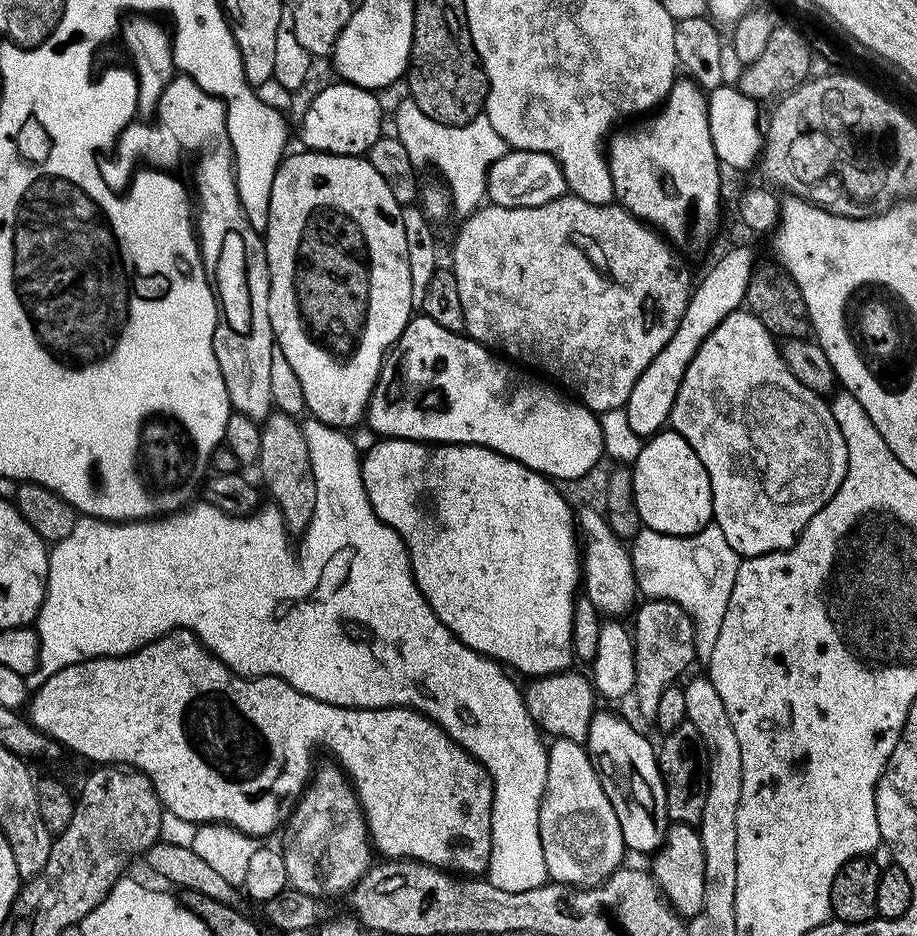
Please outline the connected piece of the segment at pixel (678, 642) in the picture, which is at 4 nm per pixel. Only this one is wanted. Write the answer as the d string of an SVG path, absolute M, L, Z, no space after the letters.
M651 598L643 602L645 604L641 603L634 612L634 617L636 616L634 701L636 700L642 711L654 714L658 710L658 701L662 699L662 690L673 687L677 683L676 676L682 675L696 660L696 626L692 621L692 615L674 602Z

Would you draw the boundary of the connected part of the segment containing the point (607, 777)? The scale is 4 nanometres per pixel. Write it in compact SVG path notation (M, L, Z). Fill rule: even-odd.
M600 710L590 722L586 747L614 806L614 814L618 814L625 845L631 851L633 848L636 852L655 853L664 842L670 817L668 795L664 793L664 780L656 764L657 749L654 744L622 717Z

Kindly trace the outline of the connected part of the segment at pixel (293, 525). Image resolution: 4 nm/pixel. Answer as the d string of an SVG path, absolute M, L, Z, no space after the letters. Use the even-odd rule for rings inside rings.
M276 410L273 411L271 415L266 415L262 421L262 427L260 431L260 454L258 459L258 469L260 468L260 476L264 479L263 487L266 489L268 487L268 492L272 495L271 503L280 510L280 517L284 519L284 527L288 529L289 533L292 534L303 534L308 531L308 525L312 523L314 518L314 510L316 509L316 479L312 473L312 467L310 466L310 456L306 450L306 440L304 438L304 431L301 428L301 425L297 423L293 417L287 416L285 412Z

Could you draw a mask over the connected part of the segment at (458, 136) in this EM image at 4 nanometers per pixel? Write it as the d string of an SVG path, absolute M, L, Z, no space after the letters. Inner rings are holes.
M404 96L402 98L394 112L394 134L397 140L402 142L402 146L406 147L407 157L410 158L410 162L415 169L420 170L420 168L428 166L434 168L440 176L440 178L432 179L430 186L424 190L424 201L422 201L424 217L429 224L439 226L440 223L449 218L453 204L458 208L468 208L467 210L479 207L487 193L488 167L508 151L507 144L498 134L498 130L495 130L494 126L491 125L487 113L483 112L476 115L470 123L463 124L460 127L450 127L434 121L428 115L424 115L412 97Z

